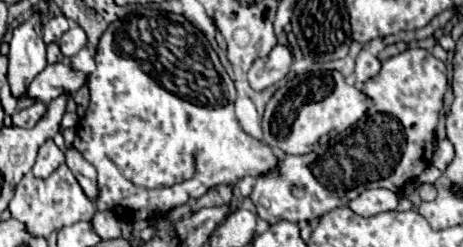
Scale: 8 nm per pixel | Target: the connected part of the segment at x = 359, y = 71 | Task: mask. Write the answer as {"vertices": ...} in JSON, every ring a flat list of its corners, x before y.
{"vertices":[[362,49,356,57,356,69,354,69,354,75,356,75,356,85,360,87,364,81,368,81,370,77,374,77,378,71,380,71,380,61,366,49]]}

